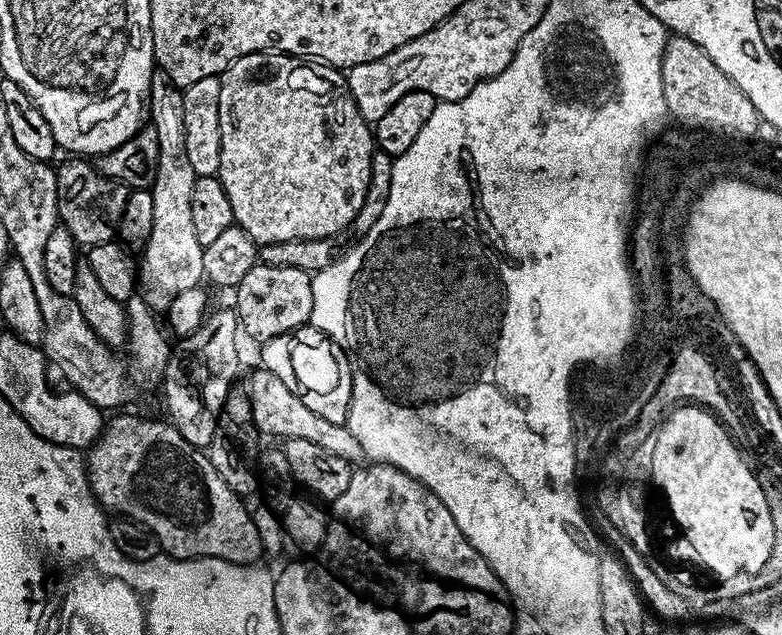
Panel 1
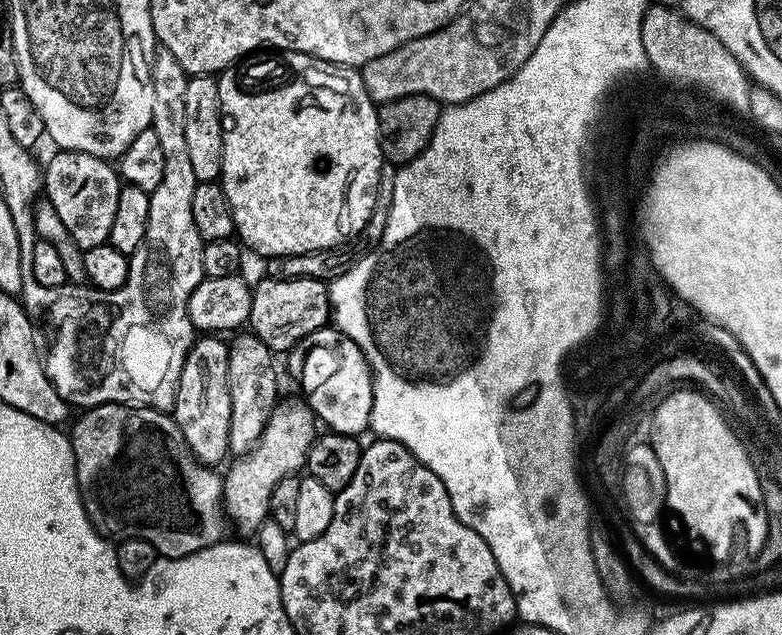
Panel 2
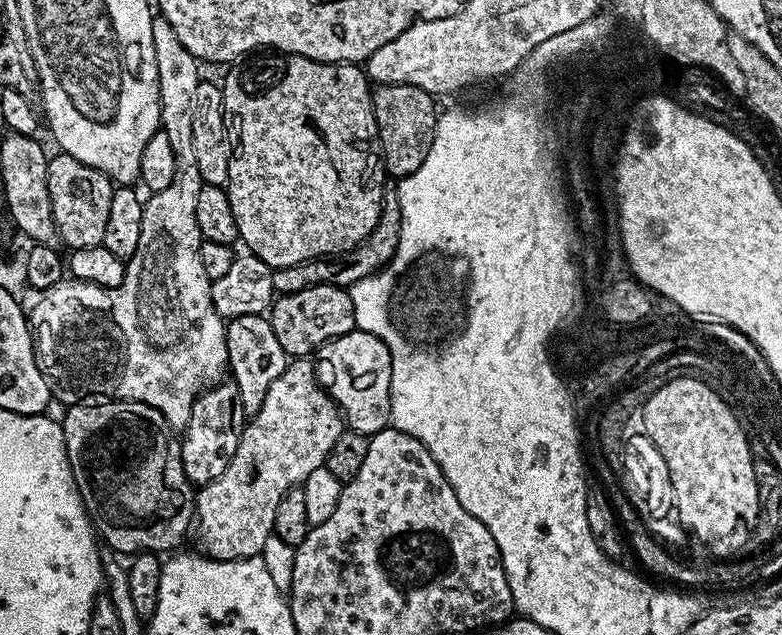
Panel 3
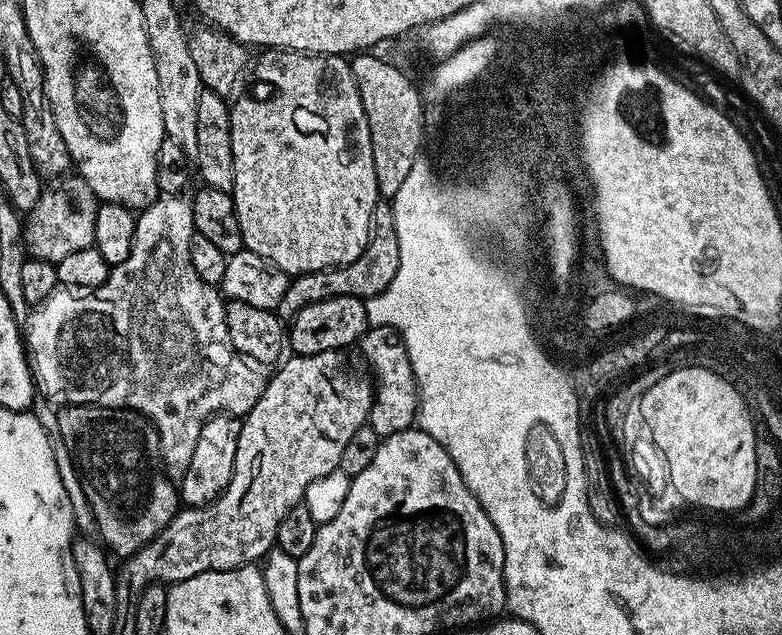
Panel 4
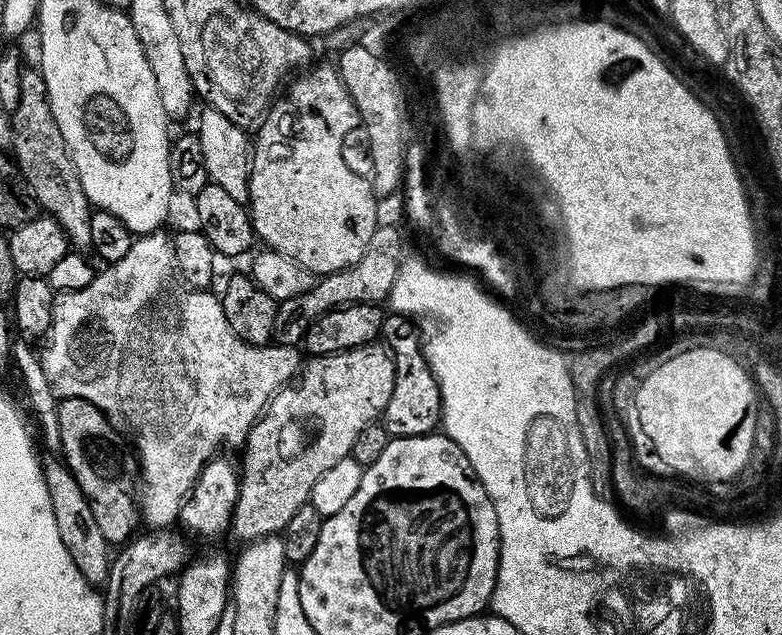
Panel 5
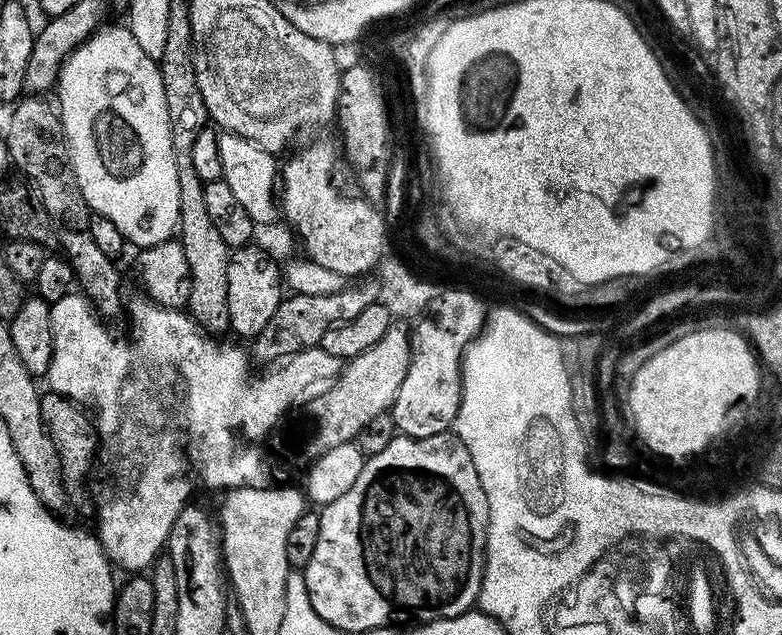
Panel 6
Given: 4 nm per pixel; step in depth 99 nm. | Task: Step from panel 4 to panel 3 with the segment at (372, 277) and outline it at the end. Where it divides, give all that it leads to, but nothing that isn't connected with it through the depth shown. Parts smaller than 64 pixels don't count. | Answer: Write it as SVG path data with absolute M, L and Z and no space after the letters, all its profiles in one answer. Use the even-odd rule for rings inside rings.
M395 183L384 185L384 201L380 207L380 217L374 230L368 237L352 249L351 252L342 252L339 256L325 256L319 260L307 260L294 266L277 268L273 271L274 293L285 296L294 294L298 290L306 290L310 286L319 284L333 284L339 288L351 289L362 278L374 274L379 268L384 268L394 258L400 241L402 230L402 206L400 205L400 190Z

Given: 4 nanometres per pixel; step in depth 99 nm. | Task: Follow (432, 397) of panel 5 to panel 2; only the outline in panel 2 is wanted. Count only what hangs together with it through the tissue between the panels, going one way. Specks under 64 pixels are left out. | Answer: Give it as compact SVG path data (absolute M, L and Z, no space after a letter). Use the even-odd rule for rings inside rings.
M328 326L310 337L312 349L300 368L300 388L304 391L303 399L312 409L317 421L325 424L325 429L339 432L341 436L359 437L360 432L368 432L370 428L370 414L374 394L372 393L372 372L368 368L362 350L352 340L340 335L335 327Z

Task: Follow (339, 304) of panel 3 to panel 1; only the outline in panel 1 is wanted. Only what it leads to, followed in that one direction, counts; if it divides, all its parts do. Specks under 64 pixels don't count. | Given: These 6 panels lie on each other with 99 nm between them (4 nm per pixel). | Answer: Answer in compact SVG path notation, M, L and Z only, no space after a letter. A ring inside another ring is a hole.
M257 262L242 282L234 289L236 304L234 311L239 327L252 340L263 342L272 340L275 336L288 336L297 330L303 329L311 321L314 310L314 290L312 289L312 276L306 270L294 270L294 266L270 266Z

